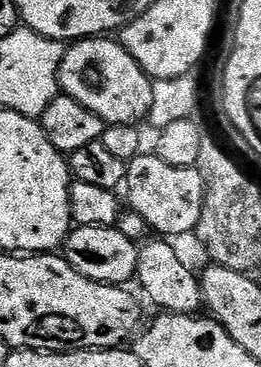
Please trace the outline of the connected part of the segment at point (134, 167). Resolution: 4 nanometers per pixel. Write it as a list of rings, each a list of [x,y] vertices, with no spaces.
[[[141,152],[139,157],[127,162],[128,174],[123,188],[128,189],[131,212],[139,215],[141,222],[153,229],[153,234],[171,239],[187,232],[196,232],[198,219],[202,219],[204,180],[195,167],[170,167],[151,152]]]

